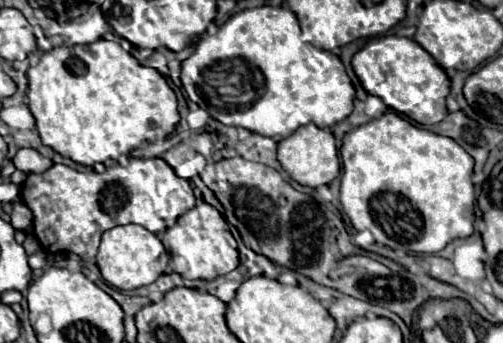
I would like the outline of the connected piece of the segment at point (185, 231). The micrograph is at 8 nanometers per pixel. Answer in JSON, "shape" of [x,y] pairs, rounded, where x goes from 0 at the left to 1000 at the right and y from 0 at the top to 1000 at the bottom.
{"shape":[[[410,589],[362,624],[350,653],[326,676],[322,711],[338,741],[338,781],[374,816],[425,816],[473,776],[473,711],[441,624]]]}

